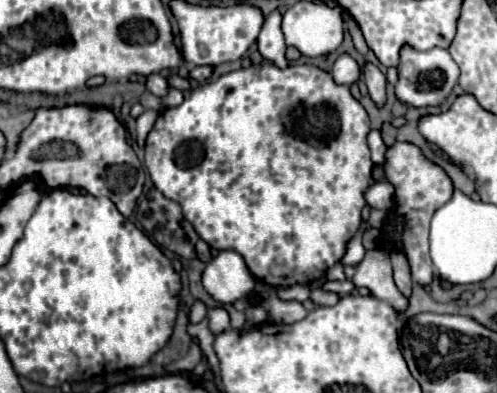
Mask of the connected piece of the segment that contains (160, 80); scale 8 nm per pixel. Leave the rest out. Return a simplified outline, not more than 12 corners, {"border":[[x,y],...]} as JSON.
{"border":[[149,74],[145,86],[159,98],[167,94],[167,80]]}

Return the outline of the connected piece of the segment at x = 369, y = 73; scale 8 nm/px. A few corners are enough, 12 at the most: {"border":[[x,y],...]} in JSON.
{"border":[[365,62],[363,76],[371,98],[385,104],[383,72]]}

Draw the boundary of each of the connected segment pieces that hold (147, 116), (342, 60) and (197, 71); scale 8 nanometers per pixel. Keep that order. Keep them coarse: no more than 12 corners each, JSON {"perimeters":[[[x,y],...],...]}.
{"perimeters":[[[143,110],[137,118],[137,142],[145,144],[157,110]],[[349,54],[335,60],[331,74],[337,84],[351,86],[361,70]],[[197,66],[191,78],[205,84],[213,76],[211,66]]]}

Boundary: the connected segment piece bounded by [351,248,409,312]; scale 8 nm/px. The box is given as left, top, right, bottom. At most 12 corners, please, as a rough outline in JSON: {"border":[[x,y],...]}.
{"border":[[367,250],[351,282],[405,312],[409,300],[393,282],[385,250]]}

